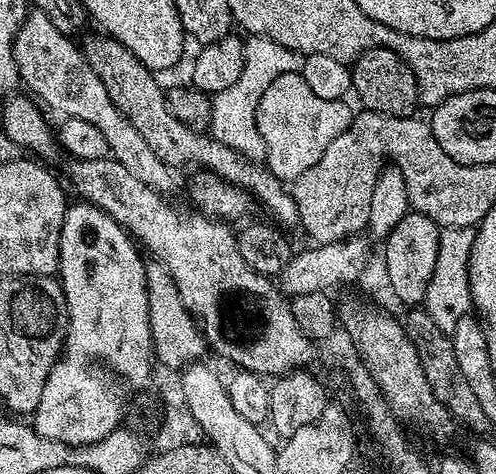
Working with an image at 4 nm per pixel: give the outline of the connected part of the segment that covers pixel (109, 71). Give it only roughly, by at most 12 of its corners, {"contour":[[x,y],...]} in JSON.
{"contour":[[104,33],[83,50],[119,112],[168,166],[214,171],[297,227],[292,190],[183,125],[166,88]]}

